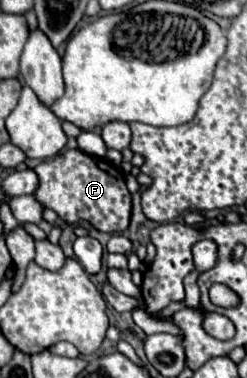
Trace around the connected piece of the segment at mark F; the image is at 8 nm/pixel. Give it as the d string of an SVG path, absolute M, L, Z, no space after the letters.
M65 150L53 160L45 160L33 168L39 176L35 198L59 214L71 226L79 222L91 224L99 232L123 232L131 220L131 192L125 186L123 174L107 158L89 156L81 150Z

